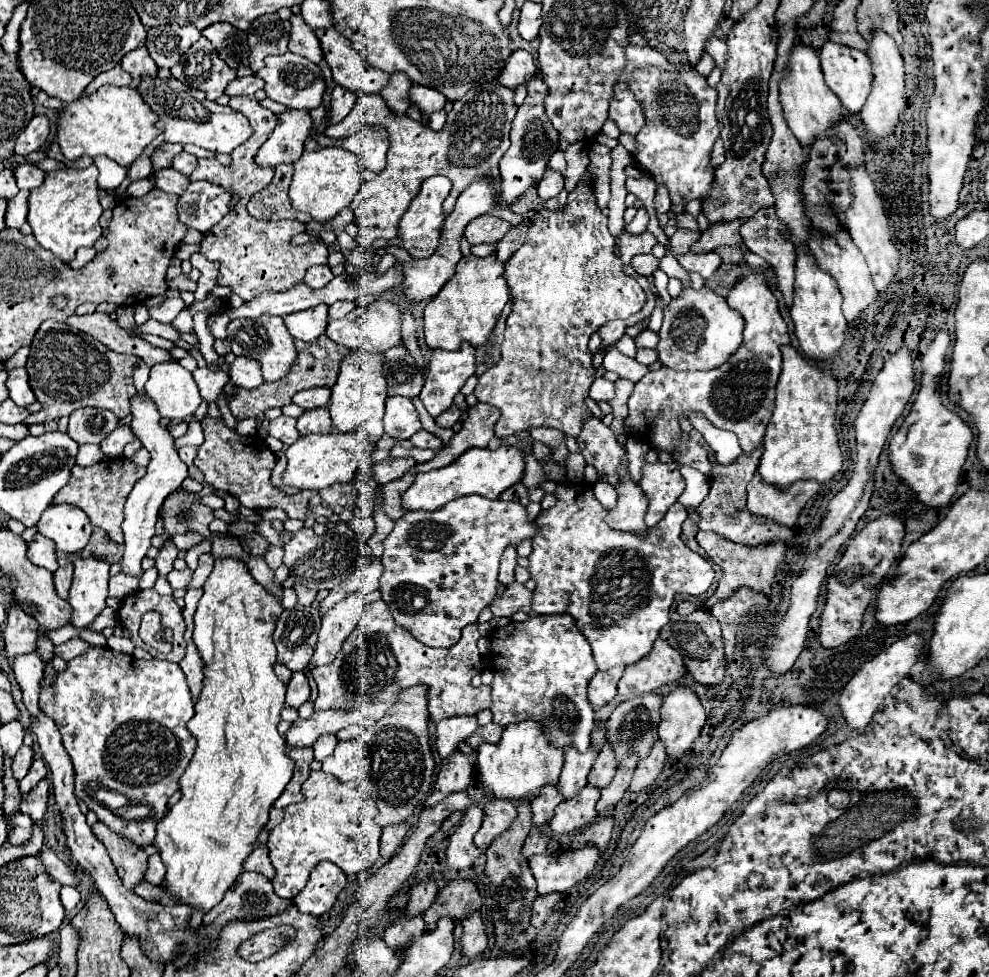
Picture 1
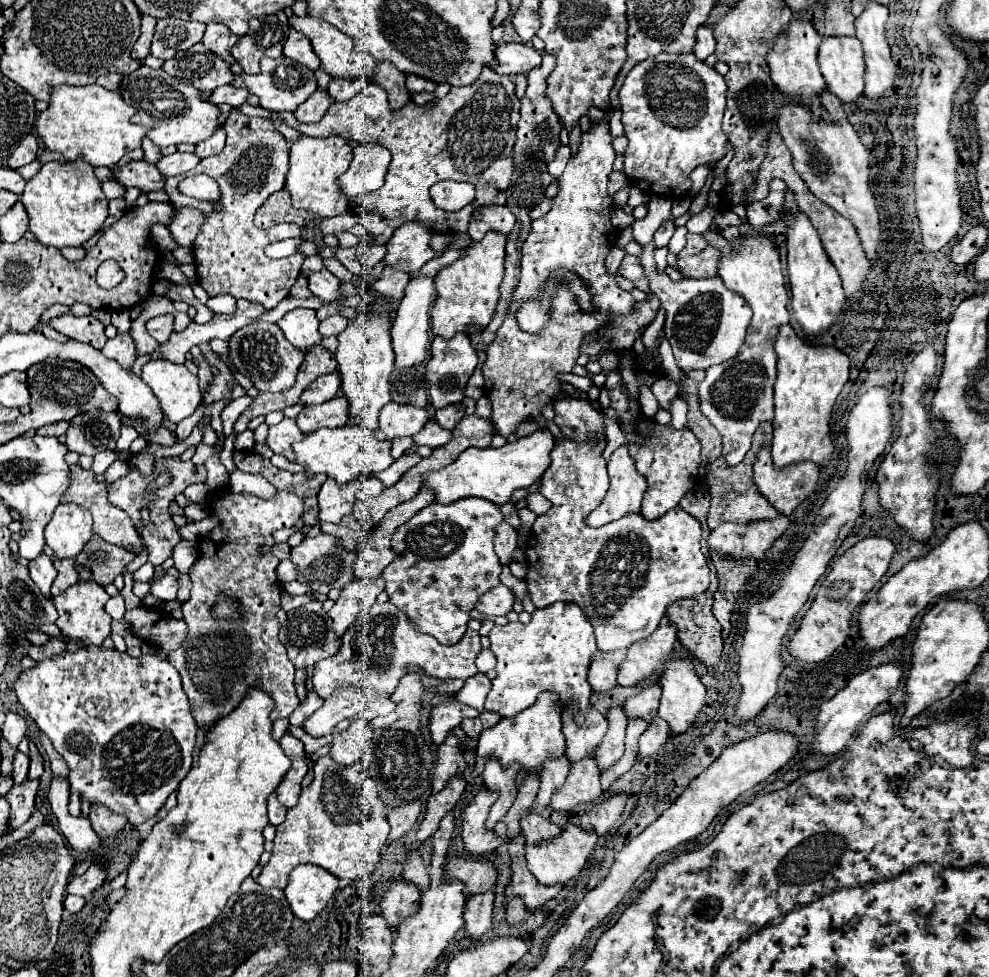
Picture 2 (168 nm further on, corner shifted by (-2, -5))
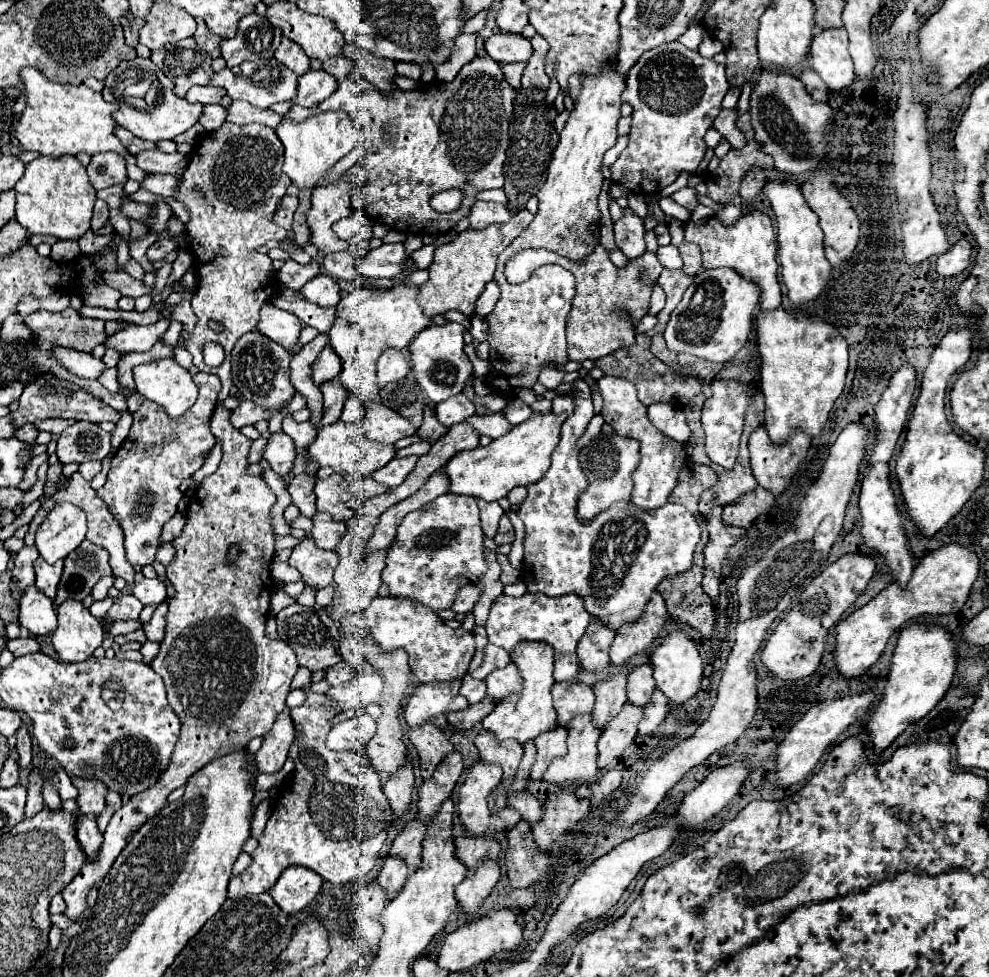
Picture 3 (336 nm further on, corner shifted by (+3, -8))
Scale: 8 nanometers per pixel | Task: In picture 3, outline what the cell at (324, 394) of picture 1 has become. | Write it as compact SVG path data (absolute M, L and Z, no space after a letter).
M327 344L321 354L317 356L317 360L313 362L313 380L315 384L323 384L327 380L333 380L339 376L339 370L341 370L341 362L339 362L339 356L333 354L331 346Z

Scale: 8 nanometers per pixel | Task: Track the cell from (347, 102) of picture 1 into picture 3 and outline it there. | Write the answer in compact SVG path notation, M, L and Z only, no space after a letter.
M335 56L335 58L329 58L329 62L323 62L323 68L333 74L337 80L343 80L347 78L347 74L351 72L353 68L353 62L347 58L347 56Z

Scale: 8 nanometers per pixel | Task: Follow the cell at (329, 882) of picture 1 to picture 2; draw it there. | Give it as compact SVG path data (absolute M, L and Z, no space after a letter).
M300 865L292 871L284 893L292 913L302 921L312 921L322 913L336 891L338 879L330 871L318 865Z

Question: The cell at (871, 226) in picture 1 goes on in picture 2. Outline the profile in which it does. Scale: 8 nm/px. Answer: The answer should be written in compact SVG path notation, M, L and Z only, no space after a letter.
M784 105L776 117L780 135L792 153L792 165L808 185L808 189L836 213L844 215L860 235L864 253L870 261L878 255L880 243L880 217L876 211L876 199L868 183L868 149L862 145L854 127L842 121L814 119L810 111L800 105Z

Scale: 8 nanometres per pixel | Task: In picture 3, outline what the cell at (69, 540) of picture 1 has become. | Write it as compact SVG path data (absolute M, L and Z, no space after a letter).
M63 502L47 514L37 528L37 550L49 564L67 558L85 538L87 520L79 506Z

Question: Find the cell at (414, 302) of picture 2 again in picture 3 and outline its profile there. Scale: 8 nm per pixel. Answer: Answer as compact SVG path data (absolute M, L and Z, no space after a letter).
M385 350L377 360L377 384L385 388L389 382L401 380L409 372L409 354L407 350Z

